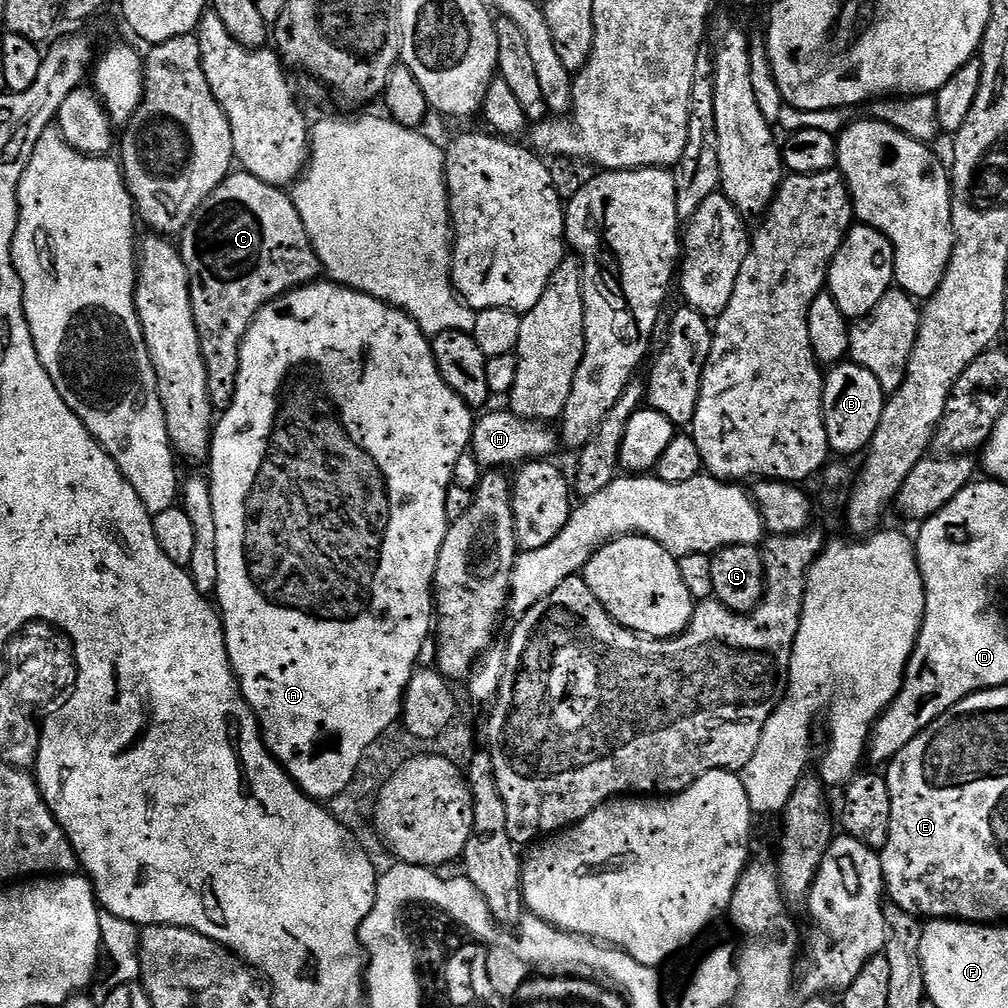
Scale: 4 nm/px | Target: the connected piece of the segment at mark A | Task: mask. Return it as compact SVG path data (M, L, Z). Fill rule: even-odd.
M320 283L306 284L302 288L296 288L293 292L286 293L285 296L280 296L277 300L271 300L254 318L254 322L240 347L238 382L236 383L236 393L232 399L232 405L223 409L221 416L224 417L221 420L219 417L214 424L212 451L210 453L210 465L212 464L210 483L214 506L214 526L218 530L218 586L214 593L214 600L218 605L220 618L224 622L224 637L228 647L228 657L232 663L232 671L236 674L236 680L240 684L240 692L243 694L245 702L250 705L256 716L264 737L264 744L272 753L272 757L284 767L288 777L309 798L317 802L330 802L335 796L342 794L346 790L346 786L350 786L350 782L354 778L362 758L367 756L369 748L401 719L404 691L408 688L413 672L421 663L420 651L423 650L424 643L428 640L428 632L430 636L434 628L434 574L438 566L438 554L442 550L442 542L446 538L450 523L446 518L446 490L450 486L450 478L454 474L454 466L457 464L458 458L462 458L462 454L469 451L472 442L474 412L461 396L454 394L454 390L450 390L450 386L446 386L432 353L432 341L418 326L418 322L414 322L414 318L407 316L400 308L392 308L386 302L382 302L365 292L348 288L345 284Z

